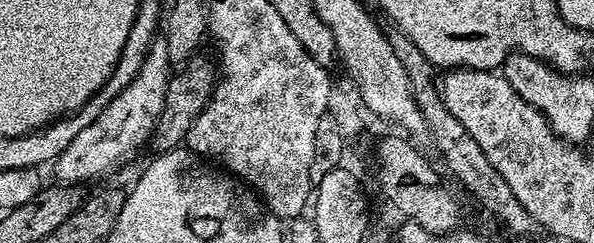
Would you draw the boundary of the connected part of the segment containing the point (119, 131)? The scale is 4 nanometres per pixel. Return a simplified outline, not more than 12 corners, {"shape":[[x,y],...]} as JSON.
{"shape":[[163,40],[136,79],[57,156],[61,183],[85,184],[152,136],[166,100]]}

